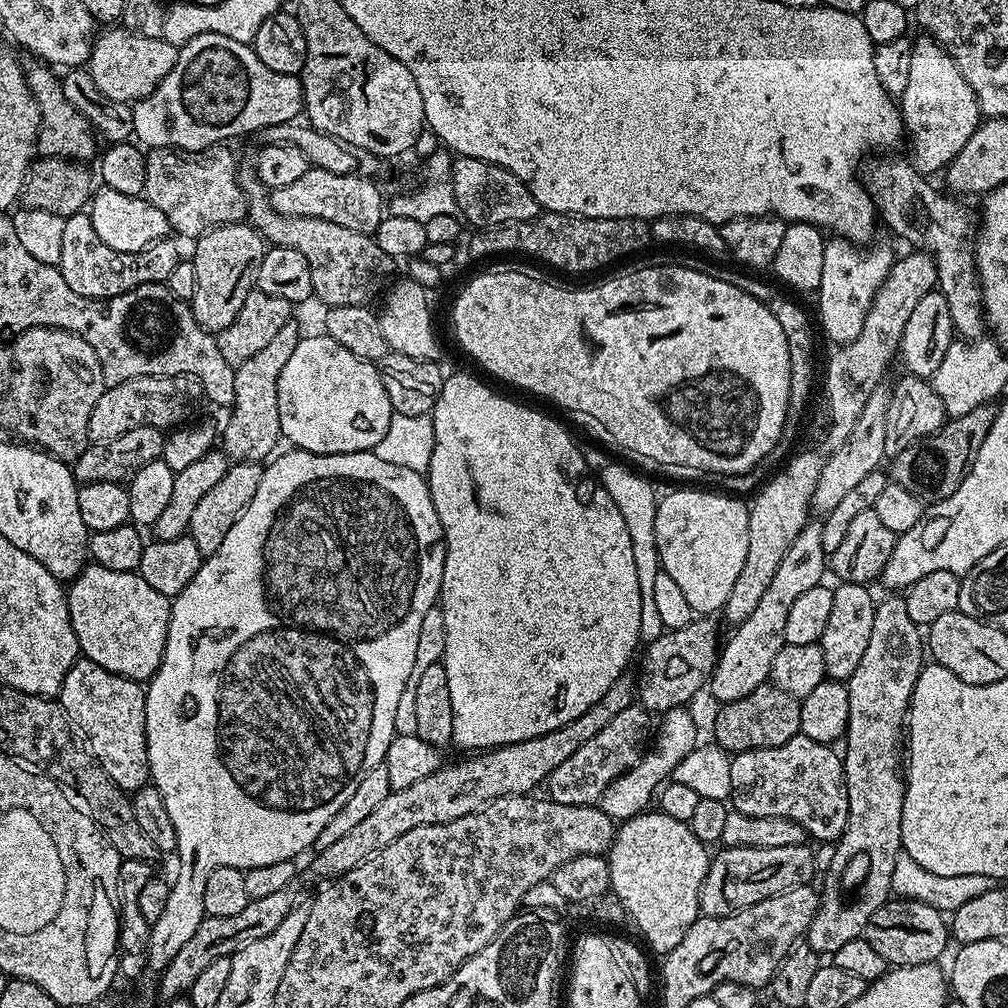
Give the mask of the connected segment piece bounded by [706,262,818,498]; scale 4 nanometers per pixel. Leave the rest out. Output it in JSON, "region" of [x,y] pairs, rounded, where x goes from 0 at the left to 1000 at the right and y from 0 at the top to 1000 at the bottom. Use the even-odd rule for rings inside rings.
{"region":[[[710,260],[703,261],[700,266],[702,273],[713,274],[715,278],[719,278],[728,284],[732,284],[732,288],[740,288],[740,292],[744,292],[748,296],[752,296],[756,300],[756,304],[760,304],[760,308],[764,308],[764,312],[768,312],[768,315],[772,315],[772,320],[776,322],[776,331],[780,331],[780,347],[784,347],[784,395],[782,396],[782,414],[778,420],[778,426],[774,432],[774,438],[770,439],[768,446],[765,450],[762,451],[762,455],[749,460],[749,462],[746,463],[745,468],[737,468],[731,472],[715,472],[712,476],[712,479],[714,479],[712,484],[715,489],[725,490],[731,494],[738,494],[743,490],[749,489],[751,485],[757,481],[758,477],[767,471],[768,464],[765,464],[765,460],[771,460],[770,462],[777,461],[779,457],[781,457],[783,453],[787,451],[788,445],[791,443],[789,440],[790,432],[792,432],[794,429],[794,416],[796,416],[798,413],[798,404],[800,404],[802,401],[802,392],[804,392],[806,389],[806,380],[808,380],[809,377],[811,380],[812,377],[812,365],[810,369],[810,333],[808,330],[806,330],[806,321],[808,325],[807,314],[805,317],[805,315],[802,314],[800,311],[798,311],[797,304],[794,302],[789,302],[789,300],[785,298],[785,296],[787,297],[785,293],[779,292],[777,289],[774,289],[775,291],[769,290],[769,288],[766,287],[760,279],[753,278],[753,276],[750,275],[753,273],[743,272],[738,268],[730,268],[734,270],[725,270],[725,268],[722,266],[714,268],[714,264],[715,263]]]}

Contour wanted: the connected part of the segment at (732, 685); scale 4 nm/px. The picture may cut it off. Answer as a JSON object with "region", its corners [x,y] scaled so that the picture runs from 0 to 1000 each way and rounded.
{"region":[[[803,518],[798,521],[792,534],[788,534],[784,546],[780,546],[780,554],[772,558],[768,577],[764,577],[760,589],[756,589],[752,601],[748,601],[744,613],[729,620],[727,627],[730,628],[719,639],[717,636],[710,652],[710,661],[700,680],[701,686],[706,686],[710,696],[723,698],[732,692],[740,692],[744,685],[752,685],[752,681],[763,678],[768,649],[772,649],[772,645],[776,645],[778,640],[778,626],[784,601],[788,601],[788,596],[795,589],[800,589],[800,585],[814,578],[816,571],[813,570],[816,567],[819,567],[819,550],[815,546],[815,526],[813,519]]]}

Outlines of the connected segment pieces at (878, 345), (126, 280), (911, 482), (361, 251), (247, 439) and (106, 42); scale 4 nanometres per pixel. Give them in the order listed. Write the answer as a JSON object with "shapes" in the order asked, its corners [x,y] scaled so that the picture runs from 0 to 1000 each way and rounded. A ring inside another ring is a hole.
{"shapes":[[[[908,248],[886,261],[883,272],[875,280],[871,292],[867,292],[867,300],[859,312],[859,319],[855,319],[855,327],[851,327],[851,335],[842,341],[832,342],[829,350],[821,357],[821,366],[816,366],[815,381],[821,392],[821,444],[828,445],[843,434],[851,415],[855,413],[859,397],[875,381],[876,373],[885,356],[890,356],[895,327],[899,327],[899,319],[911,304],[914,296],[919,296],[929,285],[931,268],[929,258],[916,248]]],[[[86,209],[64,214],[65,225],[62,235],[62,256],[58,263],[65,284],[73,292],[81,292],[90,298],[108,298],[125,292],[142,282],[161,282],[169,276],[173,264],[181,257],[181,250],[171,236],[164,236],[136,250],[109,248],[93,232],[93,220]],[[172,238],[172,239],[171,239]]],[[[987,400],[970,403],[962,411],[943,414],[933,428],[926,433],[910,437],[901,444],[888,449],[884,453],[885,461],[879,464],[884,479],[903,486],[903,490],[912,492],[918,498],[928,498],[942,494],[950,482],[954,482],[954,474],[966,462],[966,454],[970,454],[970,445],[978,438],[978,431],[982,431],[982,423],[986,423],[989,402]]],[[[239,166],[237,173],[238,184],[246,195],[245,217],[267,243],[296,248],[296,252],[308,260],[308,280],[314,299],[317,297],[325,306],[365,304],[373,293],[372,298],[382,289],[391,274],[391,260],[366,231],[343,228],[343,224],[311,214],[282,214],[270,203],[270,195],[254,176],[253,166]]],[[[288,319],[280,323],[278,330],[257,351],[252,351],[252,355],[233,365],[232,399],[225,410],[226,422],[220,425],[220,447],[227,457],[262,458],[275,447],[274,439],[280,437],[276,419],[276,375],[280,371],[280,363],[284,363],[299,335],[297,323],[294,319]]],[[[111,26],[108,32],[103,32],[91,41],[91,57],[88,58],[85,70],[93,77],[93,85],[105,93],[105,97],[113,97],[122,103],[131,103],[136,99],[145,97],[169,73],[175,61],[176,45],[162,38],[145,38],[141,34],[127,32],[122,26]]]]}

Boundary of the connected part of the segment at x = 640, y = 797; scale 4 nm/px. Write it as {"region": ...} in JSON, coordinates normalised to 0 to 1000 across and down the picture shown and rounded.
{"region":[[[677,701],[666,702],[658,707],[649,726],[649,737],[640,745],[639,751],[621,768],[617,768],[609,776],[605,776],[605,780],[601,780],[593,800],[606,813],[618,815],[640,805],[646,799],[643,797],[646,794],[648,797],[653,783],[666,771],[667,765],[677,752],[681,752],[691,740],[690,714],[683,705],[682,701]]]}

